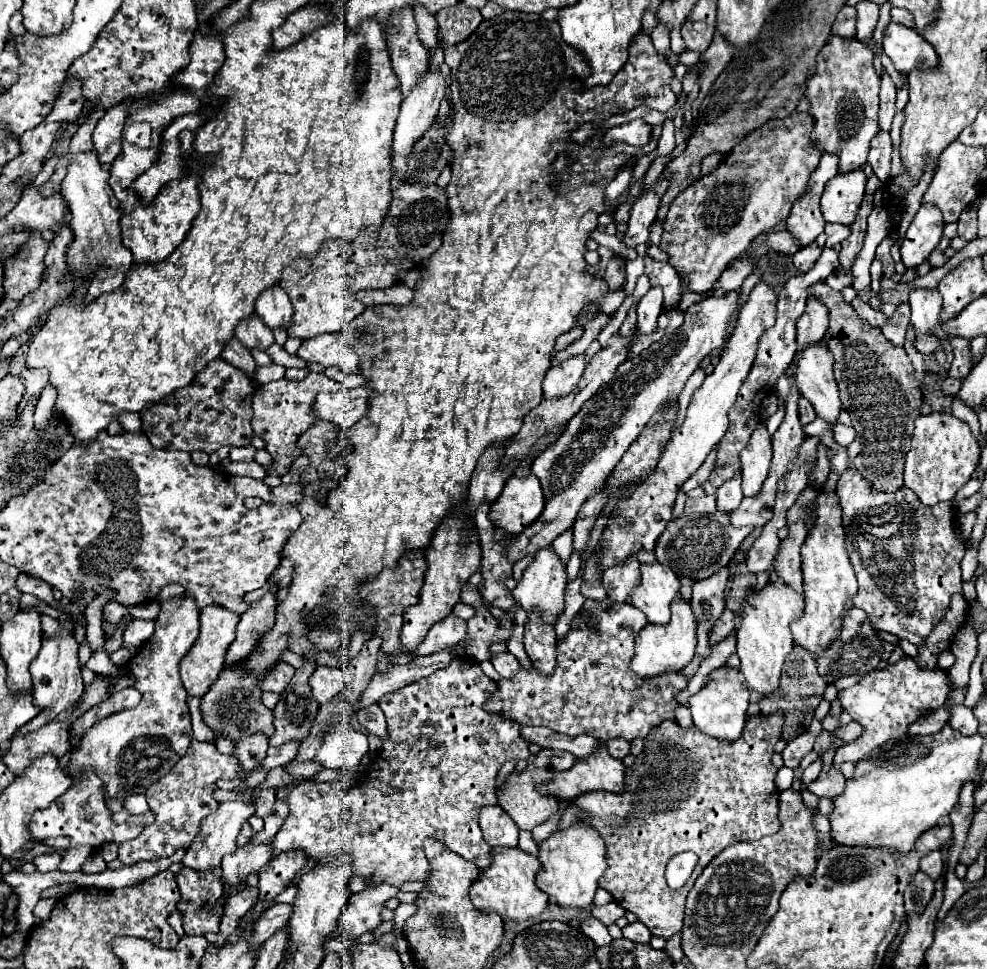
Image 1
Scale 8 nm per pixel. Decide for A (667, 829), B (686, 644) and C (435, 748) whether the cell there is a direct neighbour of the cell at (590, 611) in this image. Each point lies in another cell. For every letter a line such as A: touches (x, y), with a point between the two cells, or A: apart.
A: touches (658, 724)
B: touches (634, 655)
C: touches (498, 712)

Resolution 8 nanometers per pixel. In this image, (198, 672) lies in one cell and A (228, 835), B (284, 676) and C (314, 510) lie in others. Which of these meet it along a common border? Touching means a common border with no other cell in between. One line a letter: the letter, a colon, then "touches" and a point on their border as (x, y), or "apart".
A: apart
B: apart
C: touches (215, 680)

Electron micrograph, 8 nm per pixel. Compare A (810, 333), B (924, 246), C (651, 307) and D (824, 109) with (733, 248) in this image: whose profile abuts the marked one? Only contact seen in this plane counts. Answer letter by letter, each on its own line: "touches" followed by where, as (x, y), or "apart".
A: apart
B: apart
C: apart
D: touches (812, 132)

